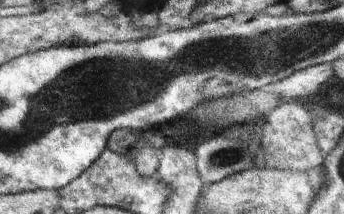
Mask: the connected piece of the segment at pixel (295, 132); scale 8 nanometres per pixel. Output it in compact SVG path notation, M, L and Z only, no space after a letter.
M280 100L279 104L265 116L262 127L264 132L264 157L267 167L308 173L310 170L322 166L324 154L320 151L312 127L313 113L313 110L306 107L304 102Z

